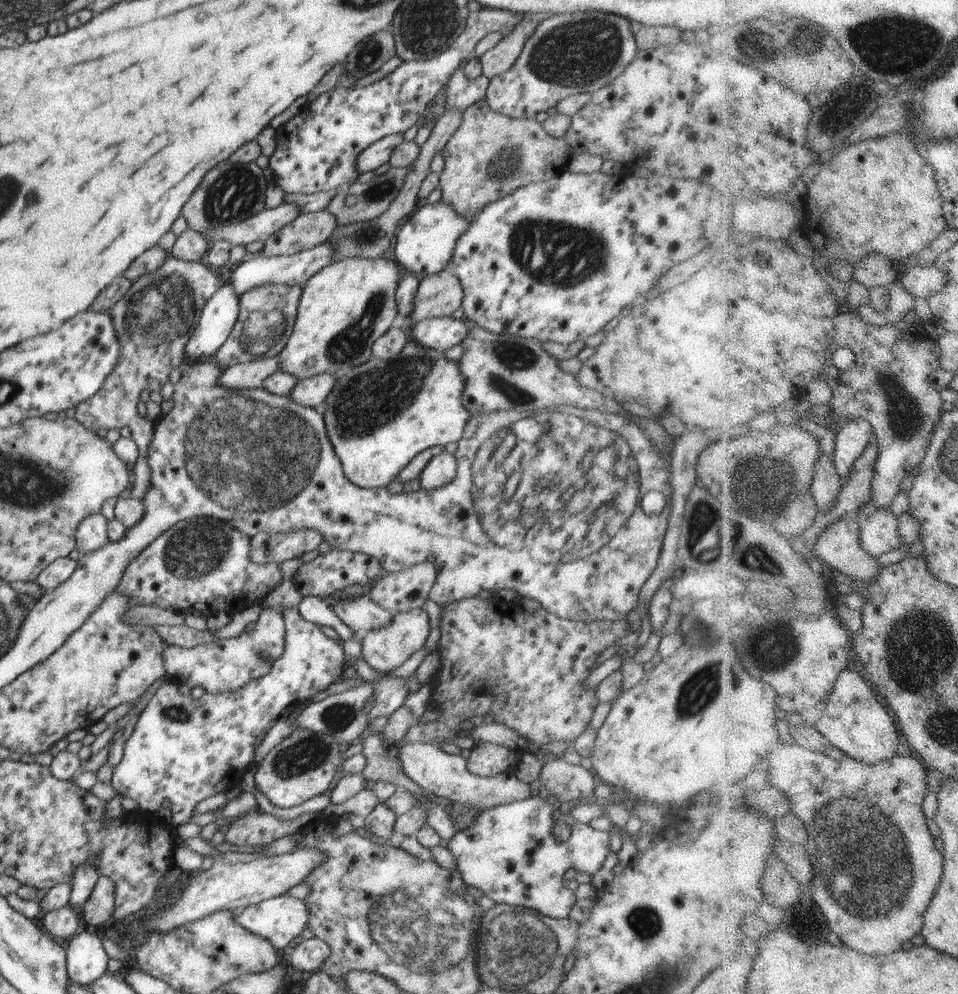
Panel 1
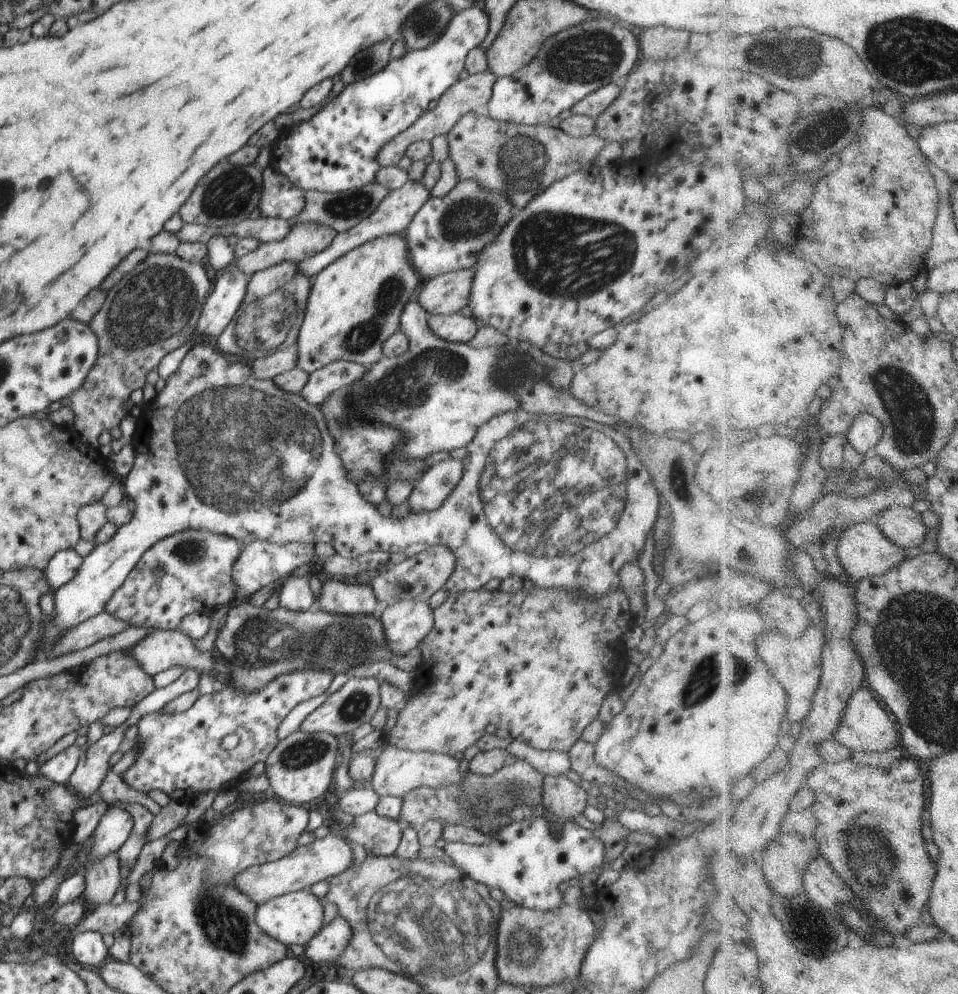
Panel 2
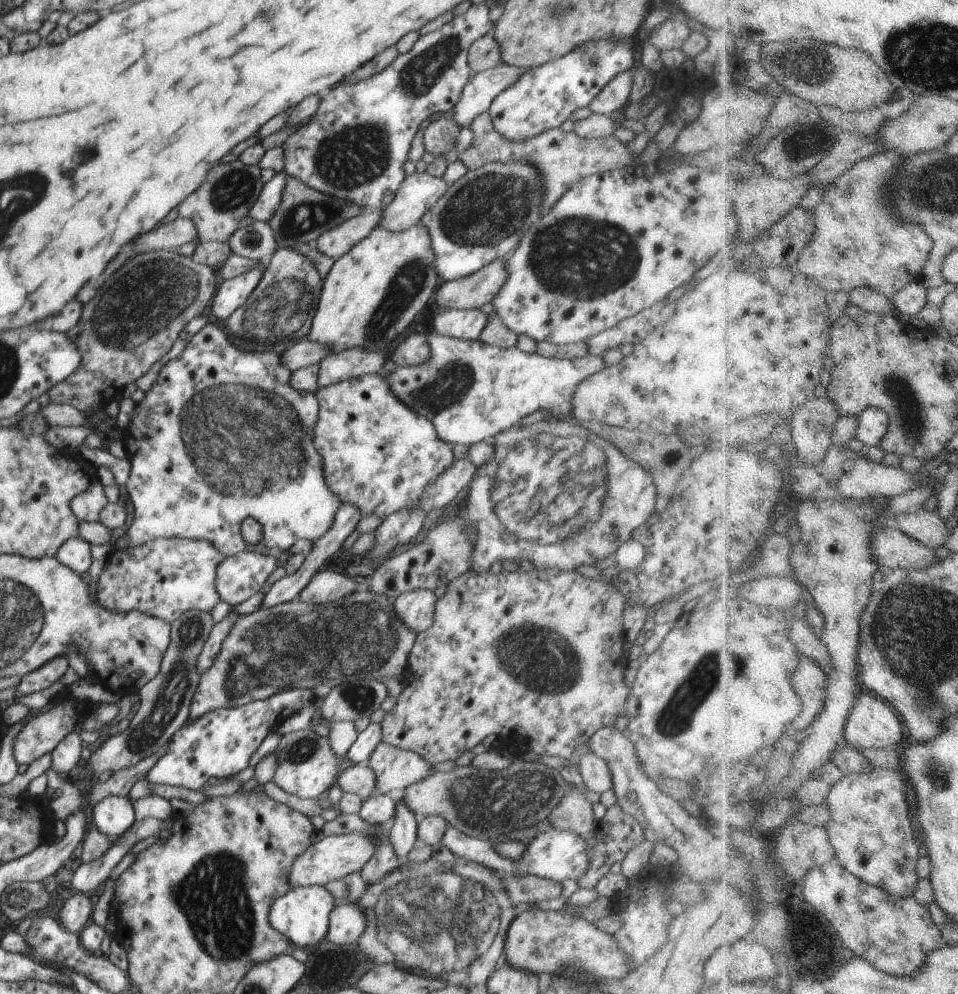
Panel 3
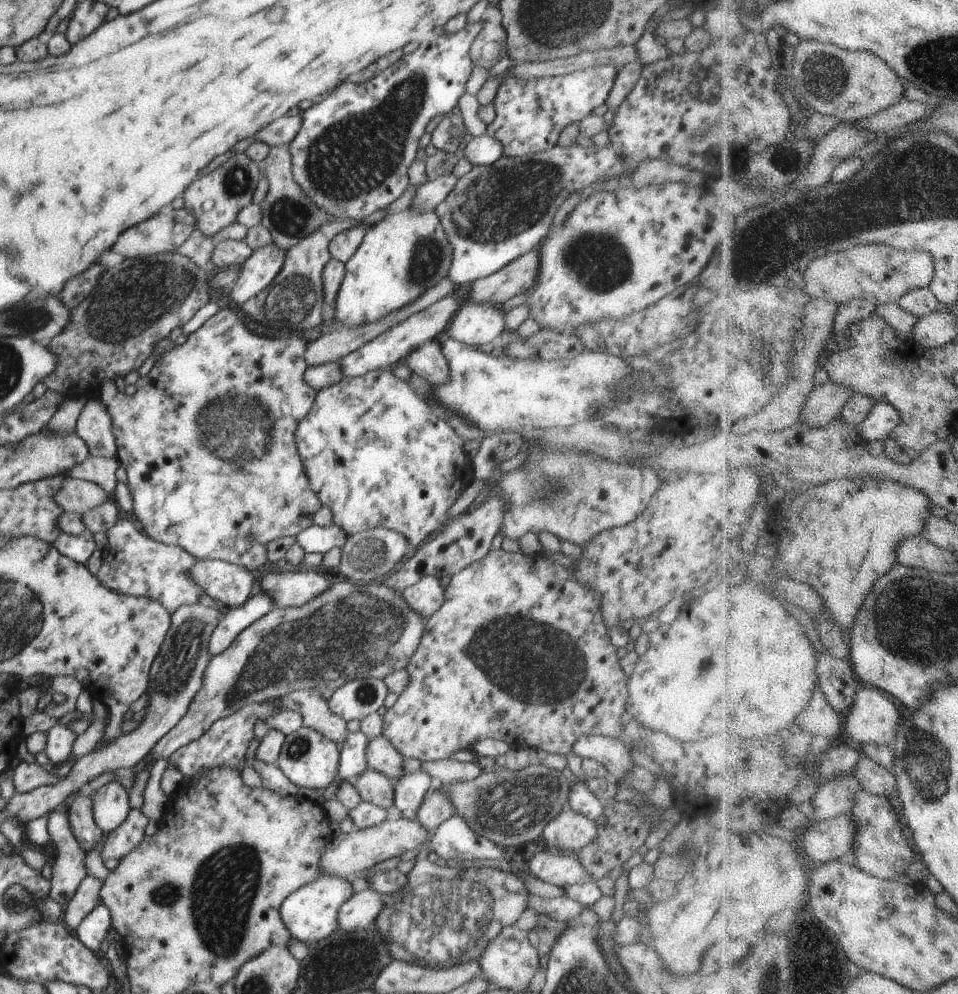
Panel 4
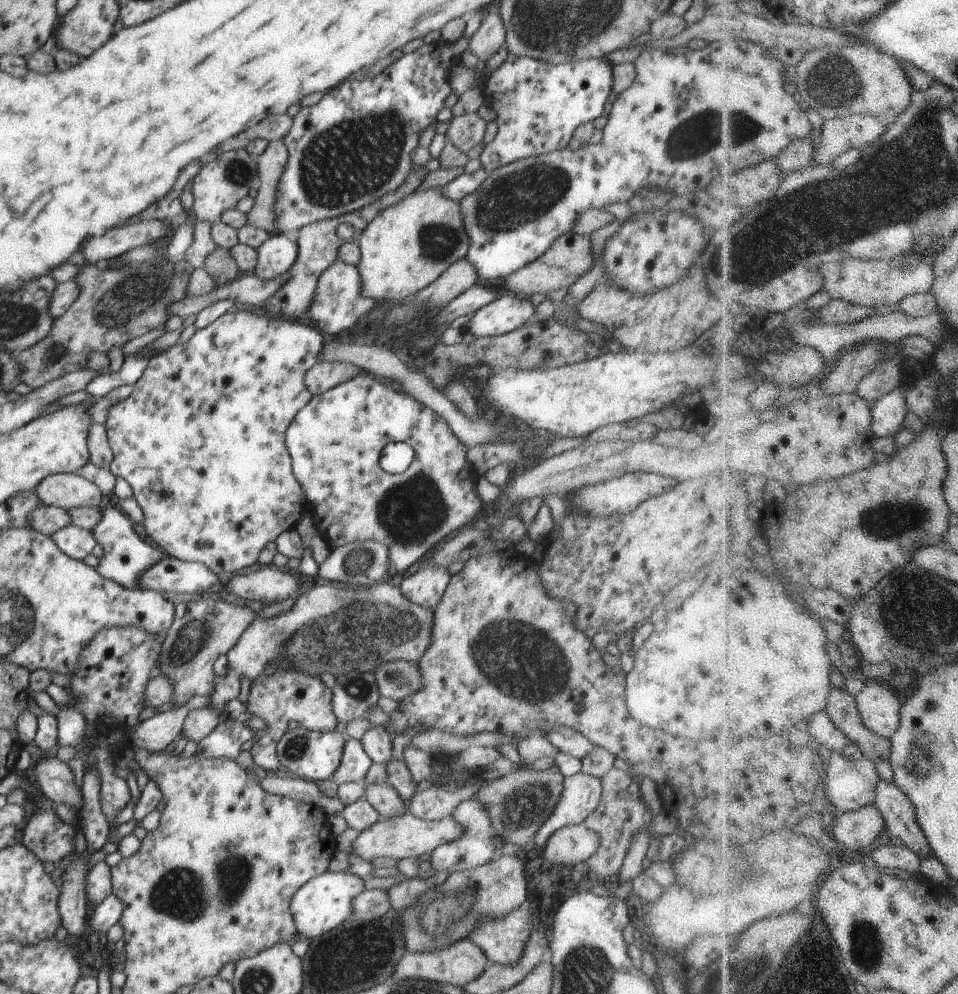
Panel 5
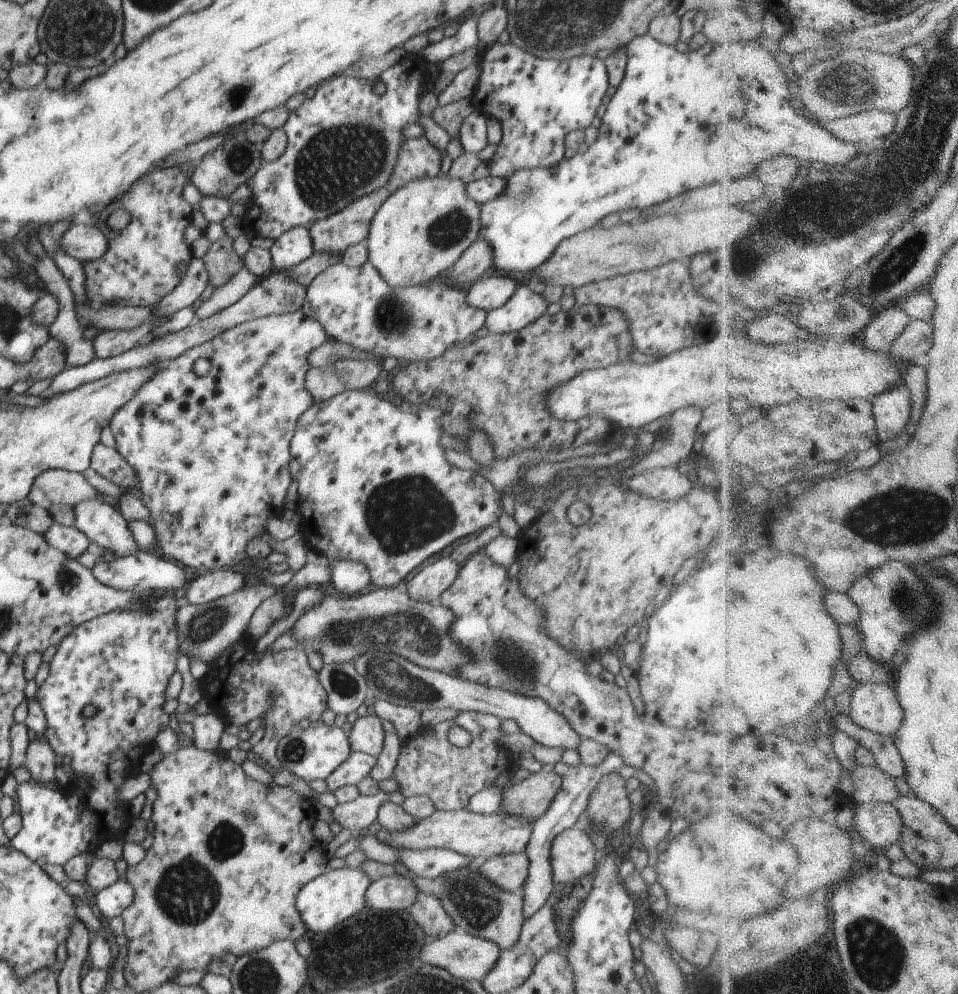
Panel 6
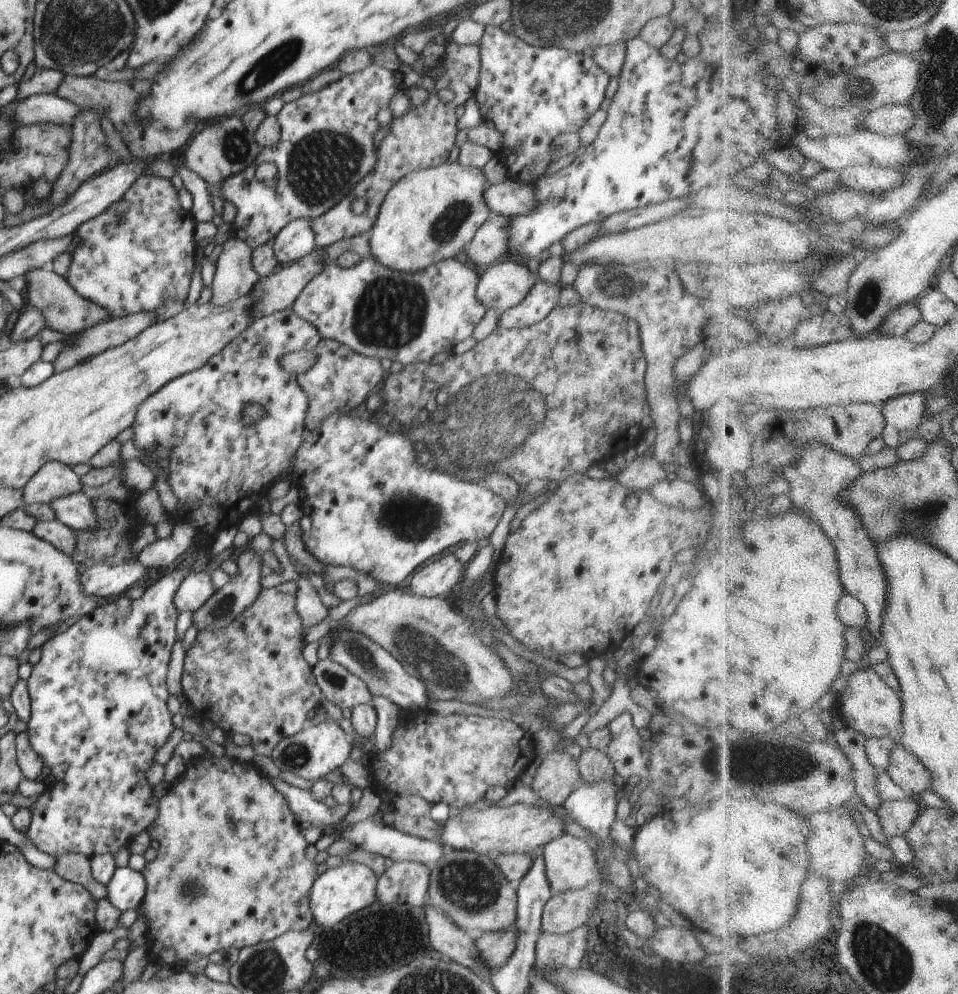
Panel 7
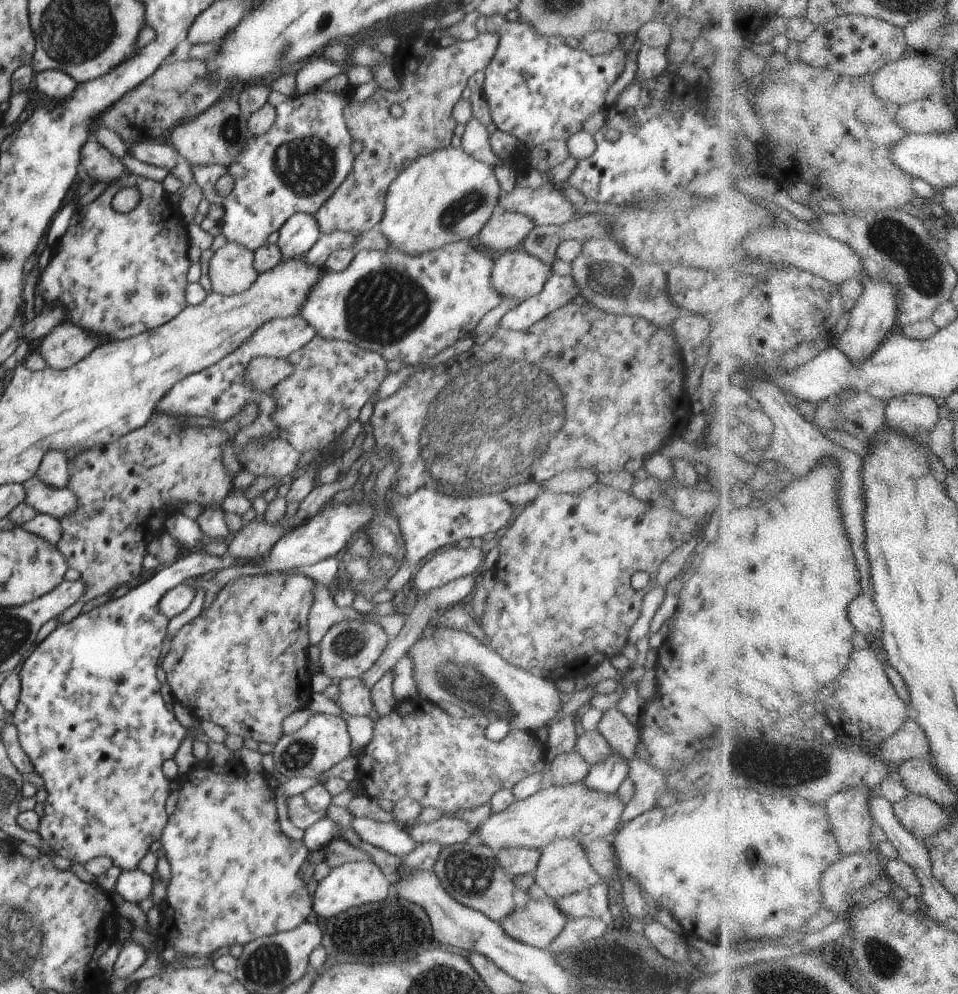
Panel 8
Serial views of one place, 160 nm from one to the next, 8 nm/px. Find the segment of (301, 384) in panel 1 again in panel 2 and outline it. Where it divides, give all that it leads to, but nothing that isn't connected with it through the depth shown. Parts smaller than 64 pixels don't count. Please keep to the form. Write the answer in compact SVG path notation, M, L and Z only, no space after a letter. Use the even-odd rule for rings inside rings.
M337 360L311 372L300 394L314 406L320 406L332 392L353 386L368 369L361 364Z

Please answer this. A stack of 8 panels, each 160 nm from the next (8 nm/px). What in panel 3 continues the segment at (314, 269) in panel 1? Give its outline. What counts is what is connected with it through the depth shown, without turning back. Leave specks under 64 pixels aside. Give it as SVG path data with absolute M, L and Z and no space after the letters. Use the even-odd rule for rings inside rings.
M425 171L408 175L394 200L383 209L384 214L377 227L398 232L417 225L448 187L442 177L432 176Z

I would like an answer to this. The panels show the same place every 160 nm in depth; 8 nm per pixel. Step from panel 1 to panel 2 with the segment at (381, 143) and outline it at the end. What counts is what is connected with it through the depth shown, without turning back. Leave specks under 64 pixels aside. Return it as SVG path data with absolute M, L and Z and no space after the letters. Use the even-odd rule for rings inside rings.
M490 70L479 73L469 74L468 78L456 81L450 88L437 100L437 105L428 108L427 111L404 132L396 135L390 142L387 142L378 153L377 161L382 167L397 165L402 157L405 156L408 146L416 141L431 141L432 138L448 134L452 127L470 111L485 111L488 101L493 93L494 83L498 80L497 76Z

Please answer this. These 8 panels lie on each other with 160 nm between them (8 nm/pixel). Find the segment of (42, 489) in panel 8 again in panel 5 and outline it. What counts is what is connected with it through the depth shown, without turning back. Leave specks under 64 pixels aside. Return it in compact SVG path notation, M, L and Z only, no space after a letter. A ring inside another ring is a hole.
M116 508L102 509L100 520L94 528L91 528L90 532L104 550L99 565L96 567L97 571L105 579L114 580L114 582L127 589L139 588L139 576L166 556L162 554L158 547L154 548L148 542L144 542L134 531L129 516Z

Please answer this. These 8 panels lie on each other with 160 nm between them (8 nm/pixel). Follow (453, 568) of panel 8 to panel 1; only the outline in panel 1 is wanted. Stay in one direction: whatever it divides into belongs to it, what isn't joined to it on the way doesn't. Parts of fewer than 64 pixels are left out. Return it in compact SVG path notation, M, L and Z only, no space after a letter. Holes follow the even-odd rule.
M415 608L405 613L396 613L386 626L367 632L362 643L362 658L380 674L388 674L393 668L402 666L410 655L422 649L429 634L430 617L424 609Z

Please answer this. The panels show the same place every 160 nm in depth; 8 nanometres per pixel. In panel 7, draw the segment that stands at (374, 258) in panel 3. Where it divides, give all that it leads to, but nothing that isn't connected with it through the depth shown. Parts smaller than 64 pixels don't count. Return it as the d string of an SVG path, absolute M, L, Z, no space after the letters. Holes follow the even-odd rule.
M446 161L435 167L409 172L390 188L381 202L370 238L372 256L385 267L406 272L423 271L439 260L463 256L476 231L491 215L484 196L488 186L490 182L481 168L464 167L459 161Z

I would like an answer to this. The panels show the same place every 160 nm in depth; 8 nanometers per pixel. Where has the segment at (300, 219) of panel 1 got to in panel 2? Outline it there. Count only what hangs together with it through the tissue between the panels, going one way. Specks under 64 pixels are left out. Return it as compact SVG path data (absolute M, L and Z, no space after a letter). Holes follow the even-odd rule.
M302 223L290 228L280 242L262 243L256 250L237 259L236 267L252 276L280 262L299 263L327 249L338 233L329 226Z

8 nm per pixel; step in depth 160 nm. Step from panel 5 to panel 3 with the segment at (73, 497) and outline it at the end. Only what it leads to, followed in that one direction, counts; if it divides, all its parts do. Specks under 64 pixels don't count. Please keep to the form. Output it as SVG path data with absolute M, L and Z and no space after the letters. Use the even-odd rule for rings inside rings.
M96 480L84 492L72 498L69 507L79 521L99 520L100 511L108 503L104 492L105 487L102 486L100 480Z

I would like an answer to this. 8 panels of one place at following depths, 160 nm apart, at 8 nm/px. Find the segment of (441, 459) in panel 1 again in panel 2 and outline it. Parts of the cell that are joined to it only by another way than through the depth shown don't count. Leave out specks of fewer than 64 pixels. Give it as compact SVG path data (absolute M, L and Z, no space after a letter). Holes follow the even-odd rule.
M453 457L431 466L419 478L407 498L410 512L435 511L448 498L453 488L456 488L463 472L463 460Z

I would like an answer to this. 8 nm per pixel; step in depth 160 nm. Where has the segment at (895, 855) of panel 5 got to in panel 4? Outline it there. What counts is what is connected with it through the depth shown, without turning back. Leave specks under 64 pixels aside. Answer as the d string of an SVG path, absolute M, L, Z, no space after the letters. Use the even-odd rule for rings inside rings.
M868 790L859 793L856 808L850 812L859 820L859 842L857 843L856 864L860 868L883 878L898 879L900 874L912 866L916 860L915 848L904 837L904 829L888 797L875 795Z

